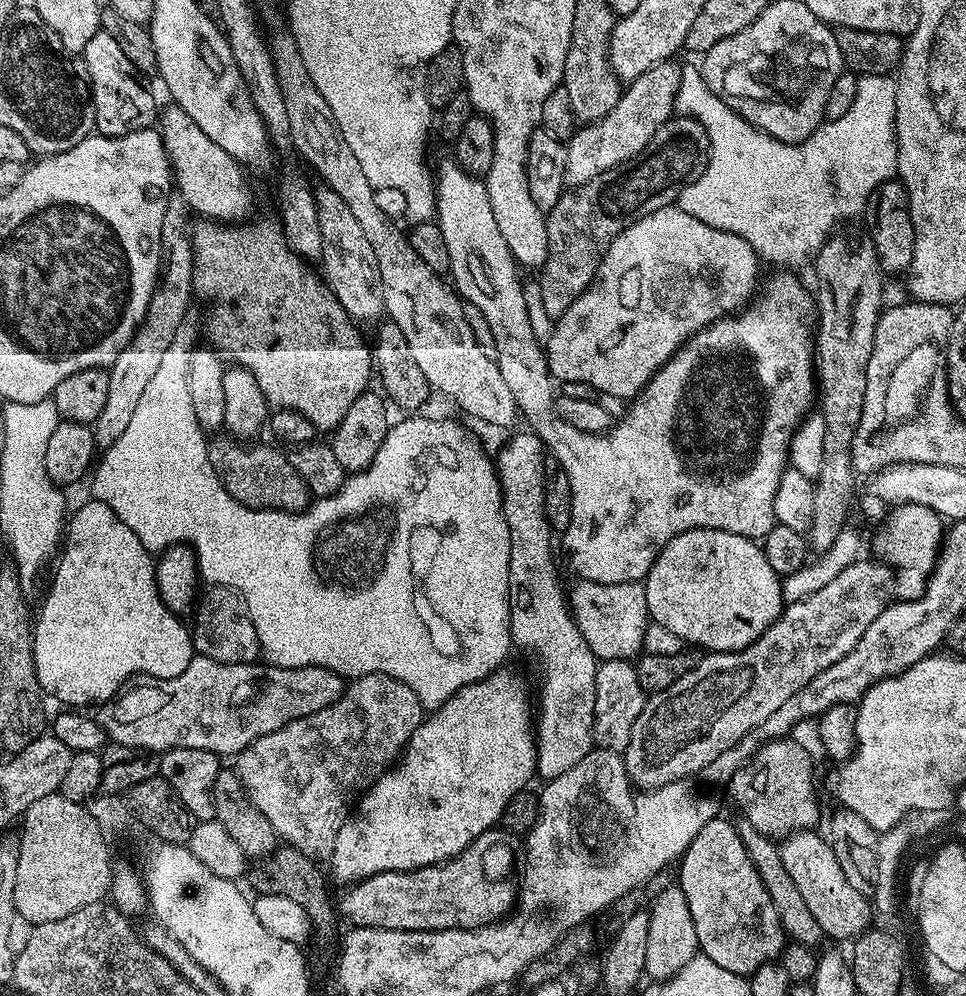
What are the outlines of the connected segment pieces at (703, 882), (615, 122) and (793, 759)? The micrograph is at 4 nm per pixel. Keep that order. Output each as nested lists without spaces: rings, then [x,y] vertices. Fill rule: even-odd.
[[[717,818],[698,830],[698,838],[690,842],[678,861],[678,886],[690,902],[690,918],[694,918],[694,934],[698,934],[699,951],[710,962],[718,962],[730,974],[751,977],[763,964],[781,959],[786,947],[784,927],[742,846],[735,823]]]
[[[664,60],[658,66],[650,66],[646,74],[638,74],[621,91],[620,101],[600,120],[577,127],[566,141],[566,174],[564,183],[568,186],[585,184],[606,170],[633,160],[654,138],[664,123],[676,112],[676,95],[680,85],[681,65]]]
[[[790,738],[769,740],[761,743],[755,754],[734,774],[726,786],[726,792],[732,795],[734,803],[740,807],[739,815],[762,834],[773,838],[791,836],[793,832],[807,832],[817,827],[820,820],[820,804],[816,801],[816,772],[814,762],[798,742]]]

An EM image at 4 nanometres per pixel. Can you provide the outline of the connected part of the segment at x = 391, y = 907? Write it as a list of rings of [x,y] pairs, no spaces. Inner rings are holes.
[[[503,831],[484,832],[466,851],[459,852],[453,860],[446,860],[443,864],[431,864],[412,872],[379,872],[360,880],[343,889],[340,900],[338,898],[339,915],[348,919],[347,923],[352,926],[411,932],[441,932],[447,928],[483,928],[486,924],[495,924],[509,915],[514,900],[513,885],[512,888],[508,884],[500,885],[500,843],[504,839]]]

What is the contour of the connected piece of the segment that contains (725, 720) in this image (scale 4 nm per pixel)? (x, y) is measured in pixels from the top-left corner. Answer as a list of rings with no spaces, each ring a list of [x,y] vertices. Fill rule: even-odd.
[[[875,558],[855,560],[850,566],[846,566],[846,570],[842,570],[842,574],[838,574],[838,578],[834,578],[834,582],[822,586],[822,590],[814,590],[814,594],[810,594],[806,598],[791,601],[780,613],[779,620],[774,621],[749,648],[743,648],[741,652],[714,652],[705,655],[705,660],[697,659],[696,665],[686,674],[682,674],[682,678],[678,678],[678,682],[674,682],[674,686],[661,692],[653,692],[645,699],[642,714],[638,714],[638,722],[634,722],[630,742],[622,753],[624,766],[628,771],[628,779],[637,789],[651,790],[666,786],[675,780],[682,780],[685,776],[699,774],[706,765],[714,762],[714,758],[718,758],[718,754],[726,754],[726,750],[730,750],[730,746],[734,746],[743,736],[749,736],[750,733],[755,732],[762,722],[766,722],[766,718],[770,718],[770,714],[774,714],[774,710],[778,710],[778,706],[782,706],[782,702],[786,702],[786,698],[790,698],[792,694],[798,694],[798,690],[802,690],[802,686],[810,683],[818,674],[822,674],[822,670],[826,670],[826,666],[834,666],[834,662],[846,658],[846,654],[850,654],[850,650],[854,650],[854,646],[858,646],[858,638],[862,638],[862,634],[866,634],[866,626],[870,626],[870,622],[874,622],[874,618],[878,618],[878,614],[885,608],[886,601],[889,599],[887,596],[890,596],[889,589],[893,587],[893,584],[894,572],[887,564]]]

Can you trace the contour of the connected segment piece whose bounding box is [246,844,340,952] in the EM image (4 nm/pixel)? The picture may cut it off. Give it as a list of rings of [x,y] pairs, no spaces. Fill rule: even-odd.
[[[284,844],[277,847],[276,851],[267,859],[267,862],[259,863],[256,867],[253,867],[247,873],[246,880],[249,880],[257,895],[285,895],[286,898],[293,899],[294,902],[306,909],[312,926],[311,947],[314,946],[318,952],[328,952],[331,949],[333,951],[339,941],[339,919],[335,903],[333,899],[332,902],[330,900],[324,876],[319,868],[321,867],[309,856],[302,854],[294,847]]]

